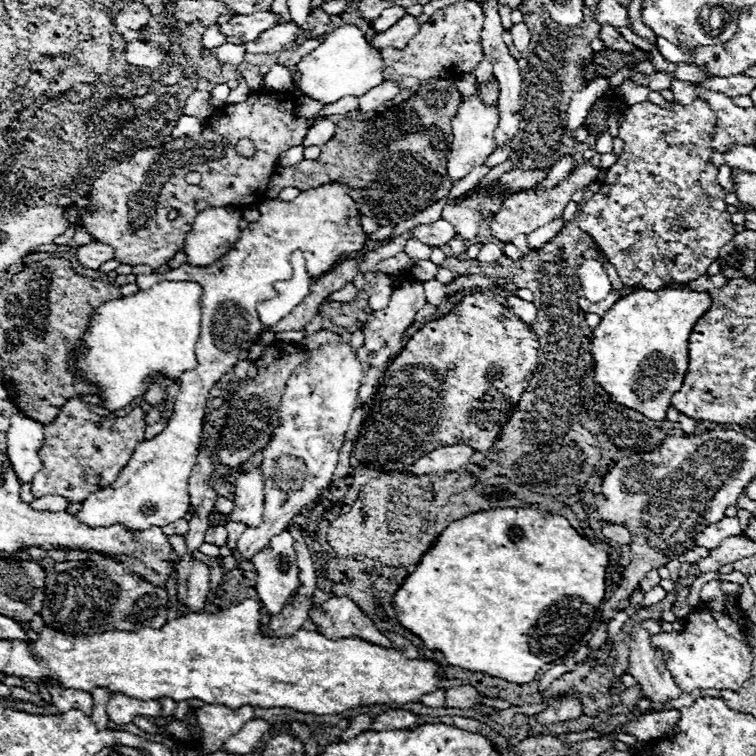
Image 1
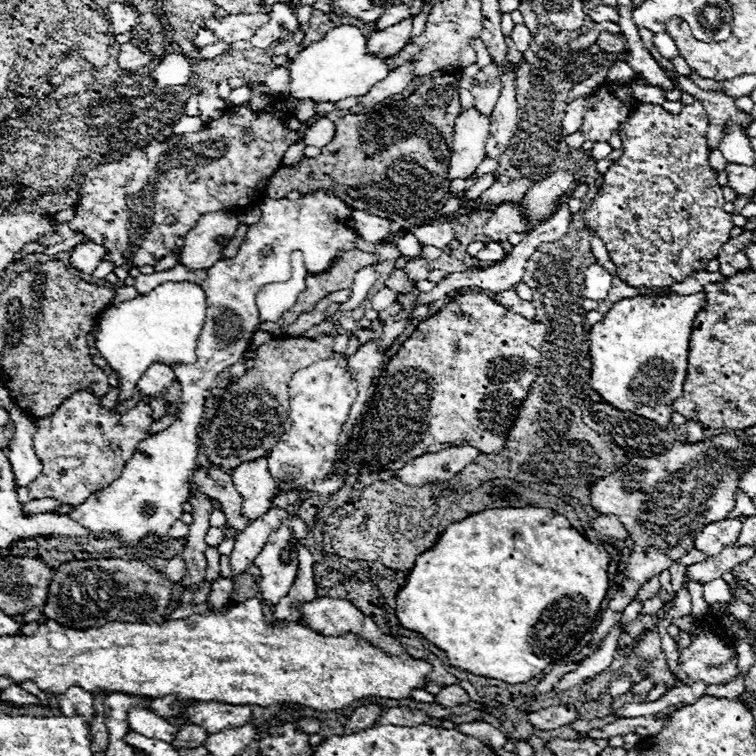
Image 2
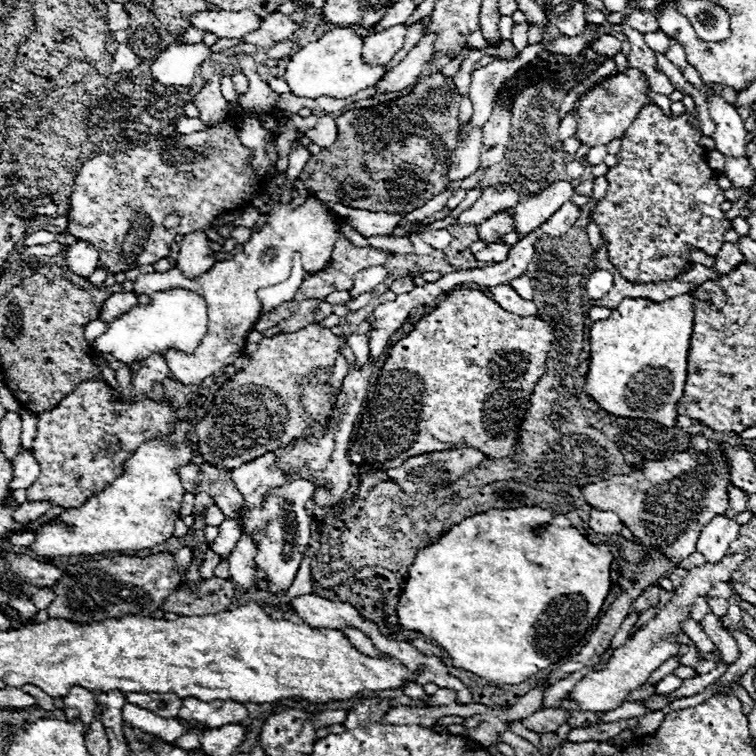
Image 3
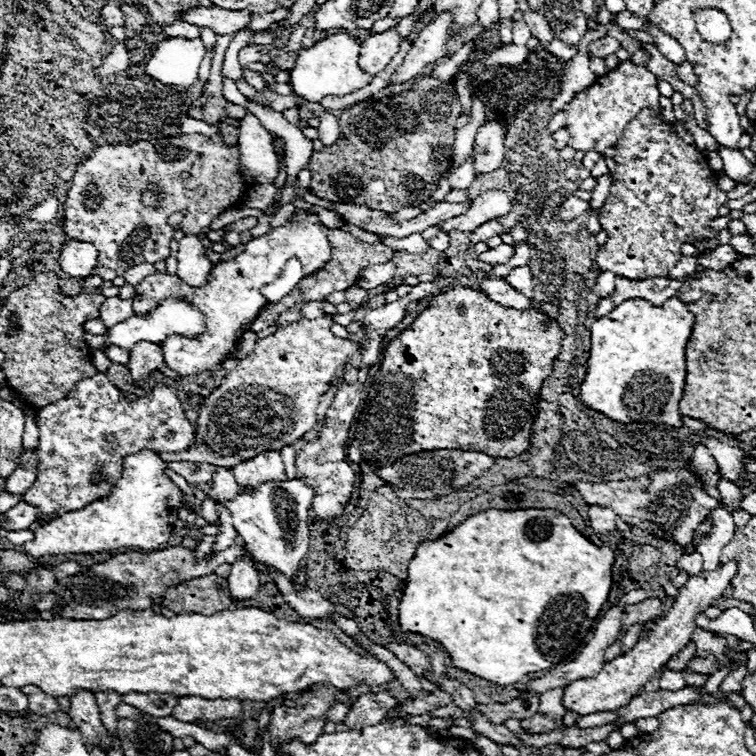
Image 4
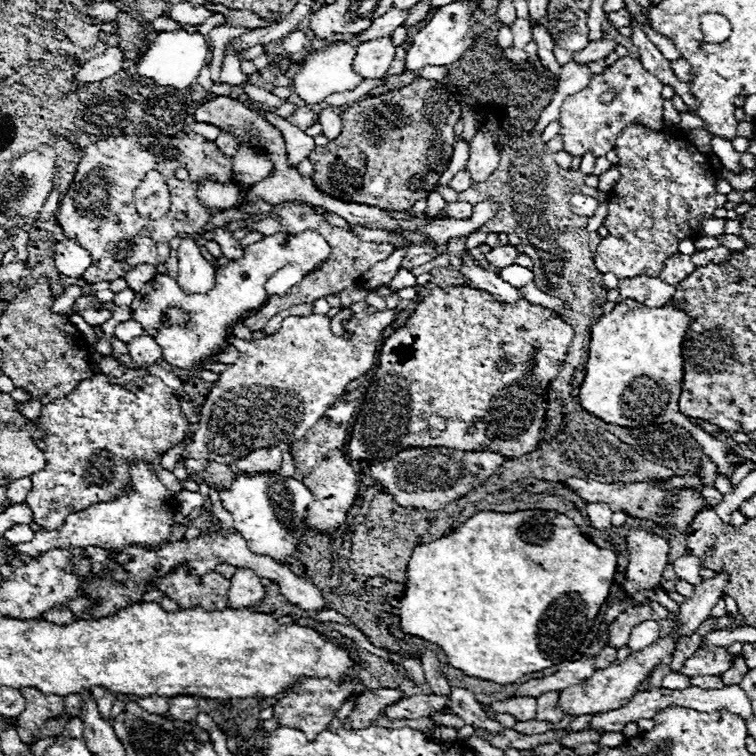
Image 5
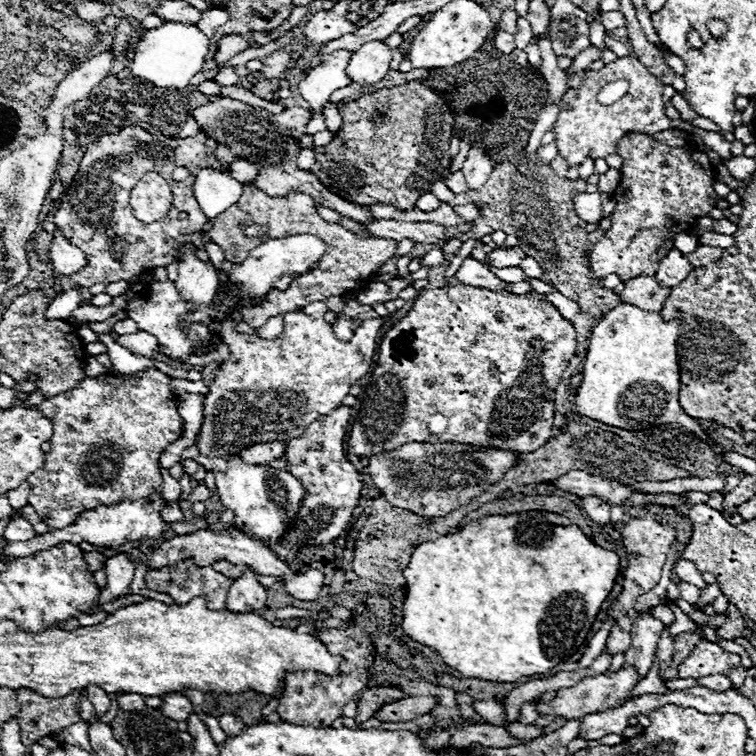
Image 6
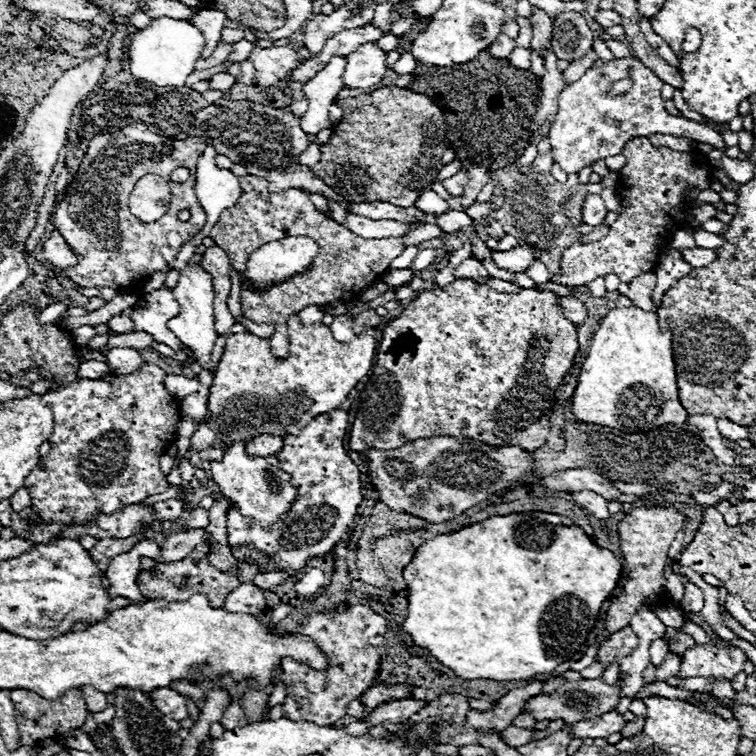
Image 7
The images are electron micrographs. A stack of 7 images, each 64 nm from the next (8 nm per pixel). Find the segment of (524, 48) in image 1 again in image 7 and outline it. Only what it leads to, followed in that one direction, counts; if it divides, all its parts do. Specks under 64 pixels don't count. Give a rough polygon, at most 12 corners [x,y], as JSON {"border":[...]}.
{"border":[[518,16],[520,34],[516,46],[530,48],[532,26],[530,20]]}

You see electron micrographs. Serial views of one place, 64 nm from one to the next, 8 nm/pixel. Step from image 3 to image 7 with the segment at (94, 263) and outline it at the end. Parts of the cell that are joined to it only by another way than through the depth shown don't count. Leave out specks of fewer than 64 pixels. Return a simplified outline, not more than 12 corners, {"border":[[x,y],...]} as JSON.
{"border":[[56,230],[44,242],[44,258],[62,270],[76,266],[76,252]]}

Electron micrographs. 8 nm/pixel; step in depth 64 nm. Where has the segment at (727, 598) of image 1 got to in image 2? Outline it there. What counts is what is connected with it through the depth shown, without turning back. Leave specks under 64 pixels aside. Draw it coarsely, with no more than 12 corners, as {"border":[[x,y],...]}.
{"border":[[708,614],[678,658],[678,682],[740,676],[732,636]]}

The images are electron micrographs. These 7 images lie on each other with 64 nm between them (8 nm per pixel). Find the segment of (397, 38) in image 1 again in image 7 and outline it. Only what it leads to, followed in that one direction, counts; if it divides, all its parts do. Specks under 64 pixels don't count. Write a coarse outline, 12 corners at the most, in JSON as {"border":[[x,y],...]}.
{"border":[[374,42],[348,54],[346,88],[372,88],[388,68]]}

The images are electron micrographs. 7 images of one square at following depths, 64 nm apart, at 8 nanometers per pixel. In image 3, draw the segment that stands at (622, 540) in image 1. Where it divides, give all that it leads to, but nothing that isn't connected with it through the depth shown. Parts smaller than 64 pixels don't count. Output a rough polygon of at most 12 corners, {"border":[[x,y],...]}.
{"border":[[592,510],[590,528],[596,534],[620,534],[614,512]]}

